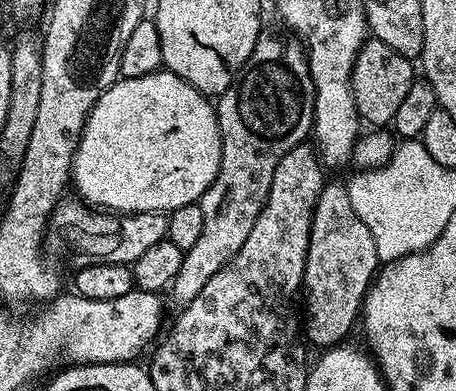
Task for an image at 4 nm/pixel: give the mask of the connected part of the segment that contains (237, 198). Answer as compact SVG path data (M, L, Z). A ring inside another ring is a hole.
M260 35L259 41L253 46L253 54L249 54L235 82L218 97L217 111L223 143L221 166L217 170L217 178L198 201L201 214L205 214L201 238L197 238L197 243L189 246L189 250L183 254L181 270L177 270L177 278L169 289L170 295L173 294L180 300L180 305L184 306L197 298L209 278L213 278L213 274L224 268L241 250L241 246L245 246L245 238L249 238L249 230L253 230L253 222L257 222L257 214L261 214L265 198L269 198L273 170L277 170L278 162L285 157L287 151L304 143L312 135L315 123L315 87L311 72L307 69L307 53L298 39L287 36Z

